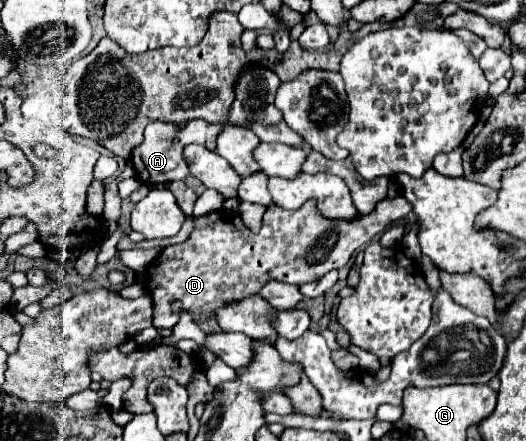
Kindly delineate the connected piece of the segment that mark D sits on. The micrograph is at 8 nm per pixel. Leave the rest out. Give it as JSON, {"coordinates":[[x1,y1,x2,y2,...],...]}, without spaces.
{"coordinates":[[398,195,396,199,380,201,378,209,374,209,370,217,360,215,358,221,326,221,322,215,318,215,314,201,310,201,310,205,302,205,302,209,298,211,286,211,278,205,272,205,264,213,264,223,258,233,244,229,242,219,238,217,236,211,222,209,216,213,208,213,204,217,196,217,190,237,180,245,170,245,162,249,156,261,152,261,144,271,144,287,150,293,154,305,154,327,172,329,178,323,180,315,172,309,174,301,180,301,180,309,186,313,214,317,220,307,256,295,272,279,282,283,292,283,296,287,318,281,328,271,342,269,358,249,368,245,378,233,382,233,386,227,390,227,410,211,412,205,402,195]]}

